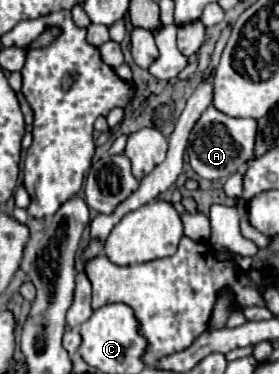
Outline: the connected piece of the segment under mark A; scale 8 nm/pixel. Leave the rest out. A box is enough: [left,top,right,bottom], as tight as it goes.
[189,106,257,180]

